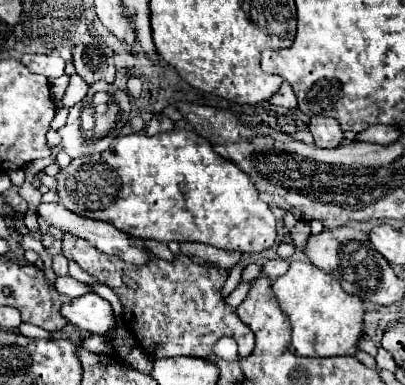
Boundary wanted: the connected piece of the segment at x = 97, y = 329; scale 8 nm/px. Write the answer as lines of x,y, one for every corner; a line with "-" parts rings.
86,293
74,299
72,303
64,305
62,315
78,329
102,337
108,337
108,333
114,329
116,323
110,303
98,297
96,293

